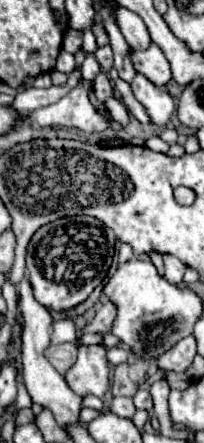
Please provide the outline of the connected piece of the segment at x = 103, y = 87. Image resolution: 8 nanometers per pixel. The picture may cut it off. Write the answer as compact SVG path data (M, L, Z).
M98 73L96 79L94 79L94 95L100 103L104 103L106 99L112 97L112 85L110 85L110 79L104 75L104 73Z

